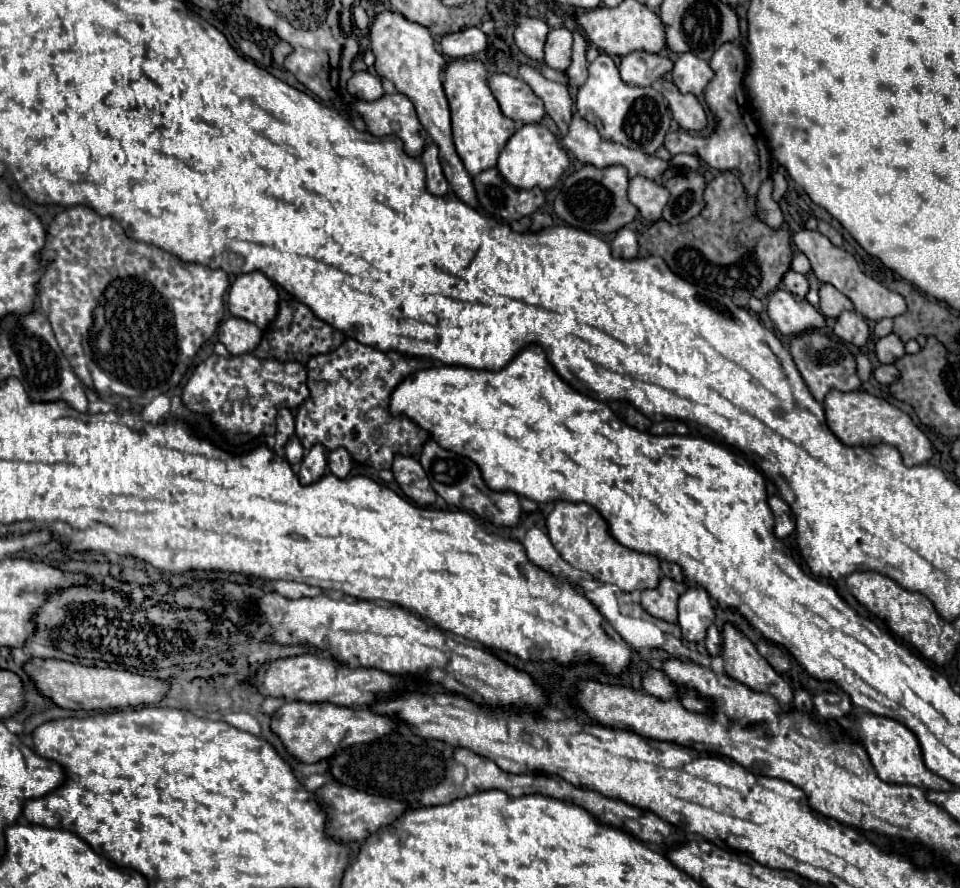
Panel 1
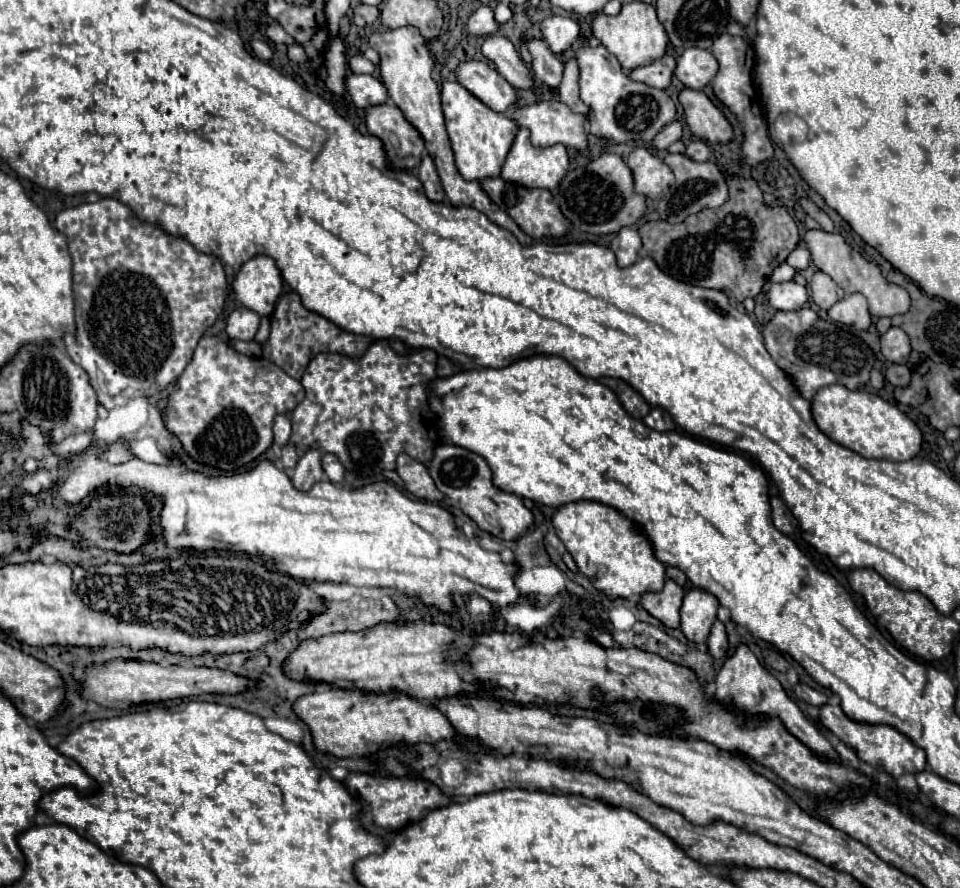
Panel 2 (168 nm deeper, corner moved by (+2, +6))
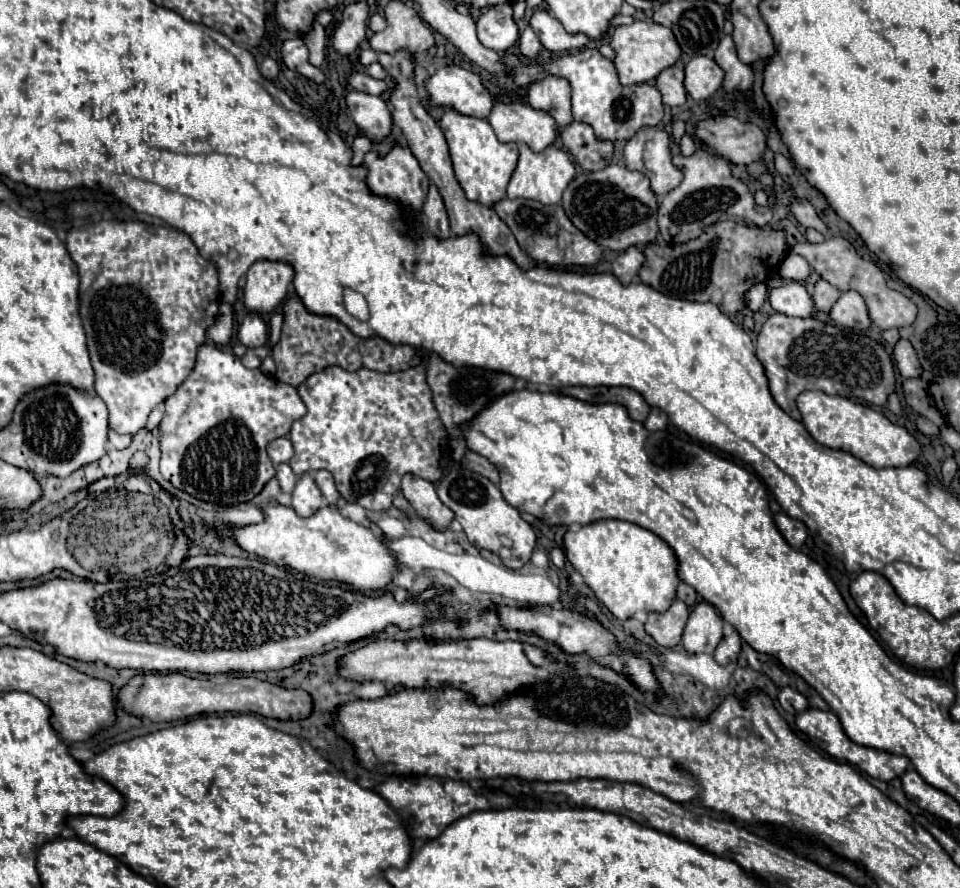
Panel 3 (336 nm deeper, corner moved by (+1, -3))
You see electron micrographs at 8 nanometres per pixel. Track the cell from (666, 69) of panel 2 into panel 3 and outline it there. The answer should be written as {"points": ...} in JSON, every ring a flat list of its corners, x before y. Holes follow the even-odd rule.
{"points":[[671,66,657,76,657,88,663,96,663,102,669,106,681,106,687,100,687,92,683,86,683,68,681,68,681,82,679,82,679,68]]}

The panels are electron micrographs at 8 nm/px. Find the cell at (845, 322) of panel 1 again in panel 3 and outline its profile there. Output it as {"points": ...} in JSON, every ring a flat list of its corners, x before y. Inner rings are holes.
{"points":[[855,290,843,292,841,298,835,302,835,306,831,308,829,316,843,328,867,330,871,326,867,306,865,306,861,294,857,294]]}

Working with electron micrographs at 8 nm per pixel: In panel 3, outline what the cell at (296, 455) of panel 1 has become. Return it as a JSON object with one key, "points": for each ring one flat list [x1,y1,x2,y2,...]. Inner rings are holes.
{"points":[[277,464,277,466,275,466,275,472,277,472,275,478,277,478,281,490,287,492,287,494,291,494,293,488,295,488,295,482,297,482,297,476,293,474,291,466,289,466,289,464]]}

